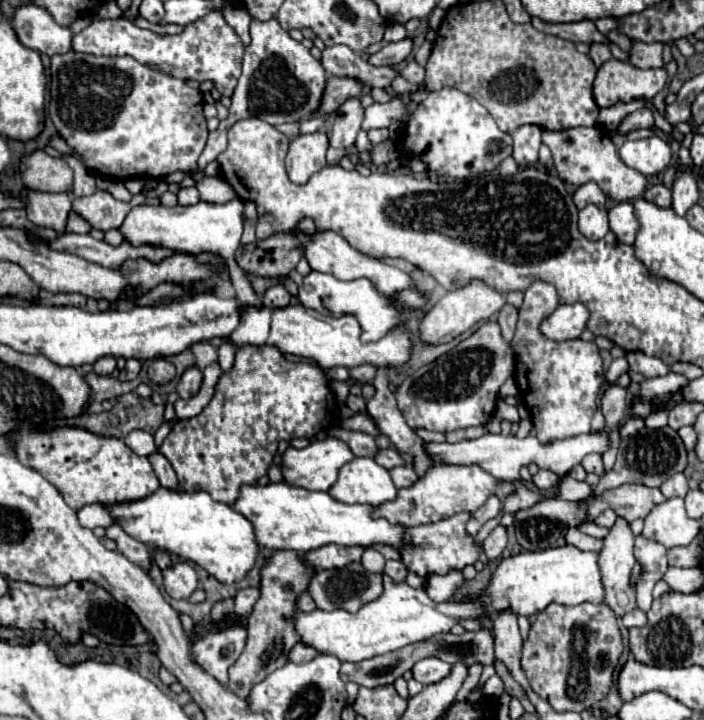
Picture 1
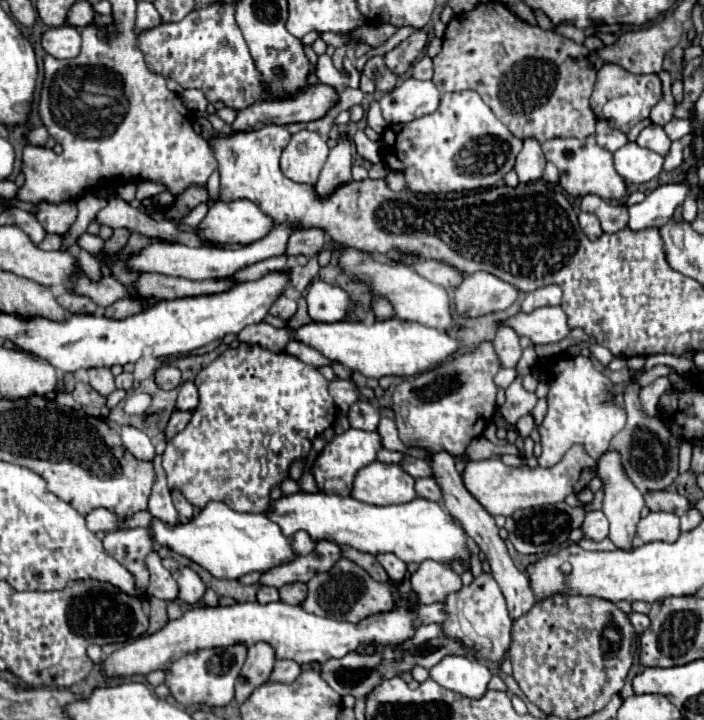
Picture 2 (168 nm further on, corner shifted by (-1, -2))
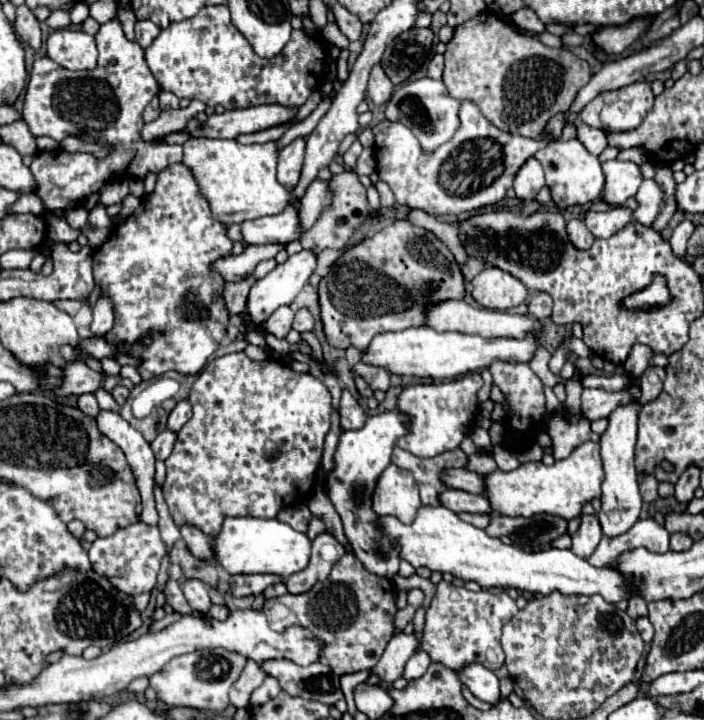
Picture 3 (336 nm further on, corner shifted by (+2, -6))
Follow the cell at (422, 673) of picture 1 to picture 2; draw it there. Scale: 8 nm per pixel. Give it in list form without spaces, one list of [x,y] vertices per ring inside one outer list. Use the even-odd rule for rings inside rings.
[[[447,656],[429,670],[431,678],[467,698],[479,700],[487,692],[487,684],[493,678],[487,664],[479,660],[467,660],[465,656]]]

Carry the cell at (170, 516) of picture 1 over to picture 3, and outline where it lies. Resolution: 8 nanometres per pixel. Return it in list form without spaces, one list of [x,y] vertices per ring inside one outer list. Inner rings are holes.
[[[224,518],[222,530],[212,540],[214,562],[228,570],[230,576],[238,574],[278,574],[288,578],[306,568],[310,558],[310,540],[306,534],[296,532],[280,520],[264,518]]]

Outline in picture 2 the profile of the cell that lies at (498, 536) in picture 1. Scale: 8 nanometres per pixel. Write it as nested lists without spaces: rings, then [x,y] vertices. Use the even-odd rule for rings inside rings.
[[[483,572],[469,586],[463,586],[459,592],[449,594],[441,604],[447,612],[441,636],[451,636],[453,640],[459,640],[465,648],[471,648],[479,660],[501,662],[505,658],[511,644],[513,620],[509,616],[505,596],[501,594],[501,588],[491,574]]]

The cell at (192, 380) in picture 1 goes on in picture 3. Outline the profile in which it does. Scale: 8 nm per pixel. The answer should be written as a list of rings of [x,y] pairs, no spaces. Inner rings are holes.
[[[180,400],[176,404],[176,408],[168,416],[168,428],[174,430],[174,432],[178,432],[190,418],[192,418],[192,406],[190,406],[190,402],[188,400]]]

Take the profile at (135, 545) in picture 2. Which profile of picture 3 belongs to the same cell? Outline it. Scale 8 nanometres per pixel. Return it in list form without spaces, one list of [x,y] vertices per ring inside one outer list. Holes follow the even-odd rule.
[[[136,522],[128,528],[122,528],[112,536],[98,538],[88,550],[94,572],[108,578],[120,592],[130,596],[150,592],[156,586],[156,576],[164,554],[166,554],[166,544],[160,538],[158,526],[148,526],[144,522]]]

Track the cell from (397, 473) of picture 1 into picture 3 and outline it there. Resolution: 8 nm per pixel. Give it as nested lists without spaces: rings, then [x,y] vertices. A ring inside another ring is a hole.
[[[442,490],[440,496],[438,496],[440,504],[454,510],[456,514],[458,512],[472,512],[472,514],[482,514],[482,512],[490,512],[490,504],[484,496],[476,496],[476,494],[468,494],[464,490]]]

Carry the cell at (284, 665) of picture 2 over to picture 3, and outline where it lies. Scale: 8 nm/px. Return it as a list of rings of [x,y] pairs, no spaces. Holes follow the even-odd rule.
[[[266,676],[264,684],[252,692],[250,704],[264,704],[264,702],[268,702],[268,700],[276,698],[280,692],[282,692],[280,682],[278,682],[276,678],[272,678],[272,676]]]

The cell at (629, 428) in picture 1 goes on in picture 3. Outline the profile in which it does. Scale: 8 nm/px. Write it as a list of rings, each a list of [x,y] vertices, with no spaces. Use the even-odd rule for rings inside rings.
[[[658,366],[648,368],[648,370],[640,376],[640,388],[642,388],[640,404],[642,404],[642,406],[658,398],[658,394],[662,392],[664,378],[666,378],[666,370],[664,370],[664,368],[658,368]]]

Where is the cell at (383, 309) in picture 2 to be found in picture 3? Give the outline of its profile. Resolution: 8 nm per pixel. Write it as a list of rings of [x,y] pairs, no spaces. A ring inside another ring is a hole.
[[[396,220],[370,240],[346,250],[332,272],[320,280],[318,294],[328,344],[336,348],[356,346],[364,352],[370,340],[380,332],[406,330],[412,324],[422,326],[424,308],[428,304],[462,298],[464,278],[452,252],[438,242],[434,234],[406,220]]]

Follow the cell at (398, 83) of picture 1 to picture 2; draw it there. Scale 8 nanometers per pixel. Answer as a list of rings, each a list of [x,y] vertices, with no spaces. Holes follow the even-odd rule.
[[[373,56],[365,64],[363,74],[367,74],[375,82],[375,88],[381,92],[391,92],[391,88],[395,88],[395,84],[397,84],[397,76],[385,66],[381,56]]]

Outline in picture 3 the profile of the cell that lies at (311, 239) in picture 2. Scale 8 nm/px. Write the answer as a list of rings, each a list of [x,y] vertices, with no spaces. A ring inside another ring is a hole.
[[[342,172],[338,176],[332,176],[332,190],[334,190],[334,204],[332,208],[324,210],[320,220],[316,220],[316,224],[302,234],[300,244],[304,250],[310,250],[314,254],[318,254],[324,248],[334,248],[340,250],[348,238],[352,236],[352,232],[368,218],[370,208],[368,208],[368,200],[366,200],[366,188],[360,184],[358,174],[356,172]]]

